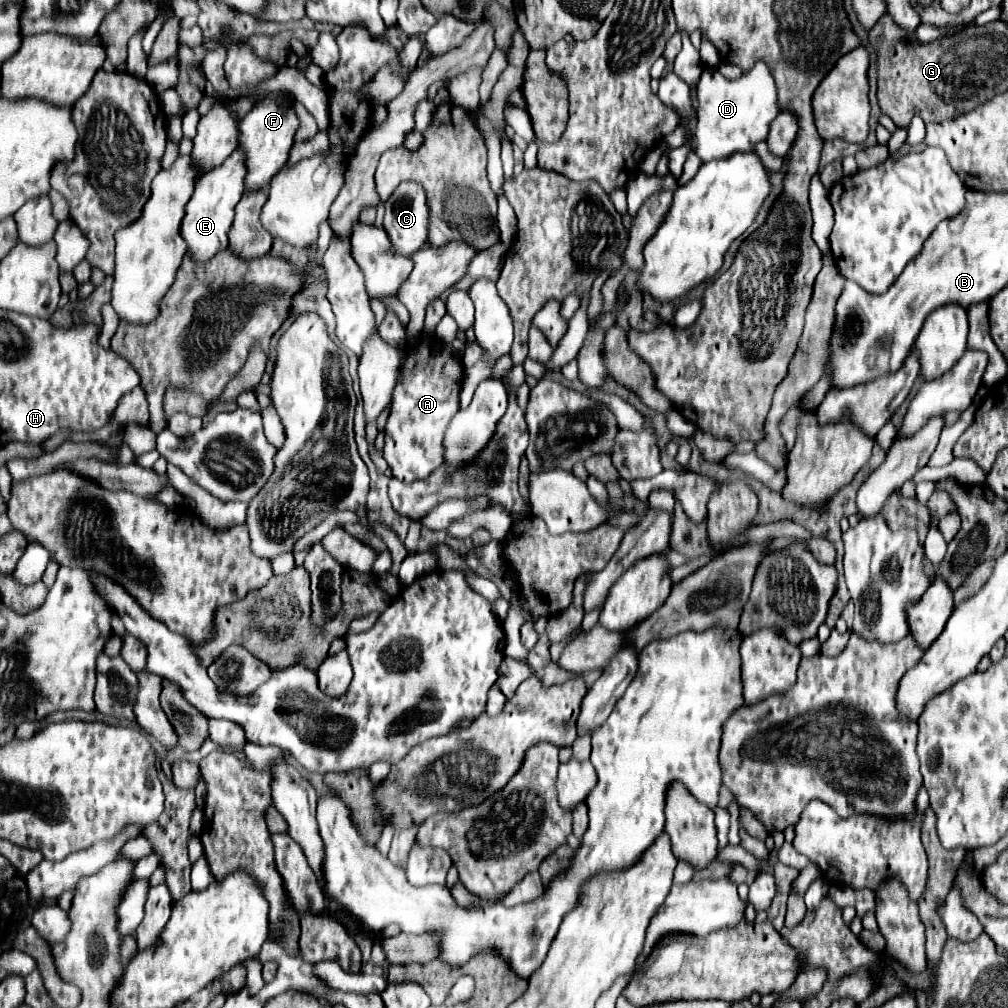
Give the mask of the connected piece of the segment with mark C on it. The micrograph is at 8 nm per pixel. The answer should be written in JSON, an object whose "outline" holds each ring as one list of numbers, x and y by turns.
{"outline":[[401,182,385,202,385,230,395,246,395,252,411,256,417,252,429,234,429,204,427,194,417,182]]}

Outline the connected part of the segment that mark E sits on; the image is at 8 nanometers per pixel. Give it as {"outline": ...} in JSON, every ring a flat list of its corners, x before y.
{"outline":[[237,148,221,166,209,170,197,180,193,198,185,208,185,218,181,226,181,234,197,262,207,262,209,258,213,258,213,254,227,248,227,234,235,216,235,206,247,190,245,174,245,154]]}

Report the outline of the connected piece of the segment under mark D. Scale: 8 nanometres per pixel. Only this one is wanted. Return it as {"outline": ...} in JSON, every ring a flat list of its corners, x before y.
{"outline":[[757,62,743,78,727,80,715,68,705,68,697,84,699,118,695,124,695,152,703,162,729,158,735,152,751,152,769,134,769,124,779,114,777,86,765,62]]}

